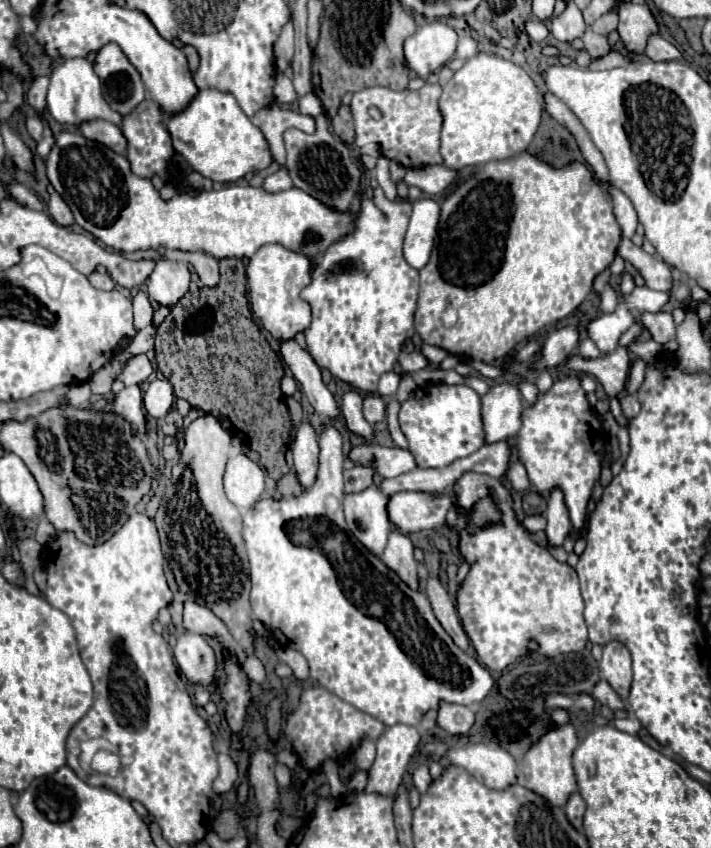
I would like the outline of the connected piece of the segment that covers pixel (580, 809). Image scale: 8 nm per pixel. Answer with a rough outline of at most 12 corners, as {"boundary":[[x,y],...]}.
{"boundary":[[575,792],[565,804],[569,822],[583,832],[585,800]]}

